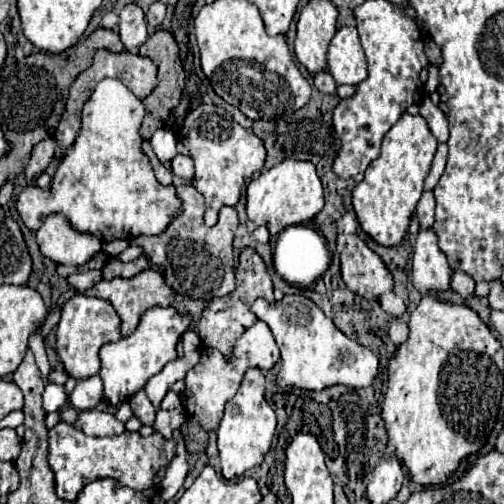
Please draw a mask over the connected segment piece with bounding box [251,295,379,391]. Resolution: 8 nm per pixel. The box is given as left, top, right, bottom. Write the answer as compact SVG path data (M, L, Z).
M285 295L273 305L265 299L257 299L251 305L251 311L257 315L257 319L269 325L281 351L281 367L277 373L279 387L287 385L307 391L321 391L331 385L347 385L361 389L369 387L375 381L379 373L377 355L343 335L311 299L303 295Z

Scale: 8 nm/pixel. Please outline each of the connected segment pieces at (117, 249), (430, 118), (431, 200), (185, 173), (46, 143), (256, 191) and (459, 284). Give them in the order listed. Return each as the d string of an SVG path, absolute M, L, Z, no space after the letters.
M115 239L115 241L109 241L109 243L103 243L103 251L107 255L111 255L111 257L117 255L117 253L121 253L127 247L129 247L129 241L123 241L123 239Z
M425 99L419 107L419 113L427 119L431 133L435 135L435 139L439 143L445 143L449 139L449 127L447 127L447 117L443 115L443 111L431 103L431 99Z
M423 191L421 199L417 203L415 215L417 215L423 229L429 229L433 225L433 215L435 215L435 195L433 195L433 191Z
M177 155L173 161L171 161L171 169L177 177L185 179L185 181L191 181L195 171L193 171L193 161L191 157L185 157L185 155Z
M51 137L49 139L43 139L41 143L37 143L37 147L33 147L33 153L31 153L29 163L25 167L25 179L27 181L33 181L37 175L41 175L47 169L47 165L53 159L55 147L57 147L57 143Z
M285 159L277 167L255 177L247 187L247 217L255 225L265 225L275 237L285 227L311 221L323 209L323 185L313 163Z
M453 271L451 287L453 287L461 297L469 297L469 295L473 295L475 281L473 281L471 275L467 275L467 273L463 273L463 271Z

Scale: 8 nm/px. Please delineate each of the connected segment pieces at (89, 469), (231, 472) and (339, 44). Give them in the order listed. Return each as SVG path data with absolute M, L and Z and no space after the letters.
M57 423L49 431L49 467L55 475L55 493L59 499L75 501L83 485L95 479L115 479L119 487L131 487L137 491L145 491L157 483L157 473L161 467L163 453L163 473L167 463L173 457L175 443L163 439L159 433L151 437L141 437L139 433L125 431L117 437L89 437L81 429L75 429L67 423Z
M249 369L241 381L241 387L237 395L231 399L231 403L225 407L225 415L221 419L221 425L217 429L217 445L219 445L219 459L221 459L221 471L225 479L241 477L247 469L253 469L263 463L263 457L267 455L271 447L271 439L275 435L275 413L267 405L265 397L265 377L257 369Z
M341 27L327 53L329 73L339 85L357 85L367 79L365 53L355 27Z

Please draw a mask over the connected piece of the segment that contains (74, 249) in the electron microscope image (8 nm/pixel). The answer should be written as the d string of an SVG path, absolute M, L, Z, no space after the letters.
M53 213L37 231L37 245L43 257L61 265L85 265L101 251L101 241L89 233L71 227L63 213Z

